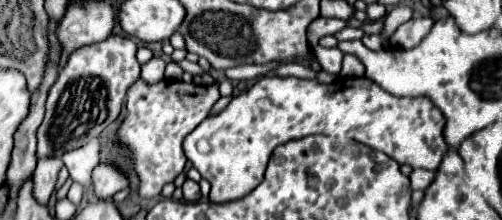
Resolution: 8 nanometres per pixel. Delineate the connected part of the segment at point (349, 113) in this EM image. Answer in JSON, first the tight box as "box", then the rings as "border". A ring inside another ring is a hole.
{"box":[184,76,448,204],"border":[[[264,76],[246,92],[234,96],[230,104],[216,116],[206,118],[188,138],[184,140],[184,152],[190,164],[210,182],[210,202],[222,204],[234,198],[240,198],[254,190],[262,178],[272,150],[284,142],[304,138],[310,134],[326,134],[326,136],[348,136],[356,142],[362,142],[374,150],[384,152],[394,158],[398,164],[410,164],[412,168],[436,170],[440,166],[440,158],[444,158],[444,150],[448,150],[444,142],[444,118],[440,110],[428,98],[396,98],[386,90],[380,90],[376,82],[370,78],[336,78],[332,84],[320,84],[316,80],[302,78],[280,78],[280,76]],[[206,140],[210,150],[200,152],[198,142]]]}

